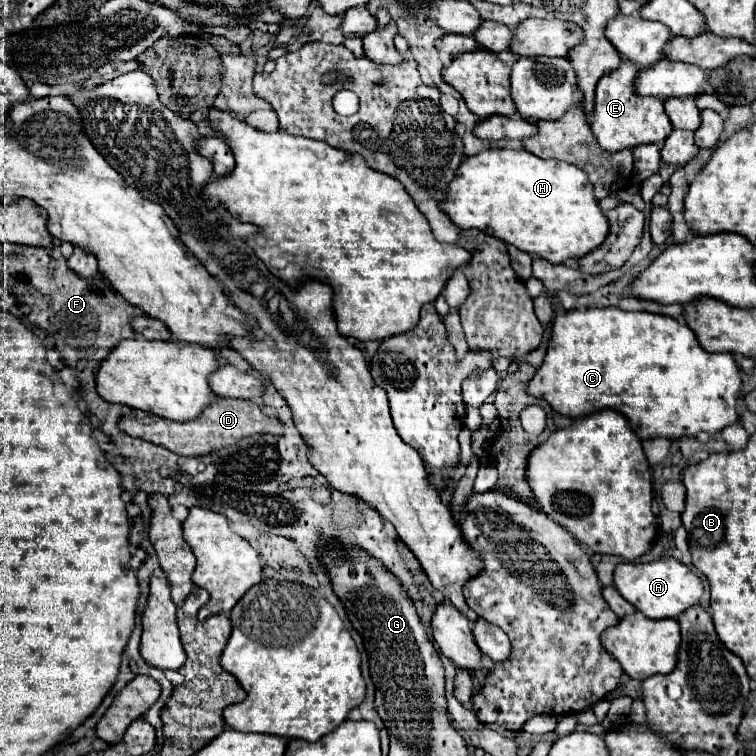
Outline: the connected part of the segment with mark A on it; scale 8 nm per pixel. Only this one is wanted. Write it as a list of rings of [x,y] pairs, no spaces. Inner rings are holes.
[[[655,559],[649,563],[621,563],[615,569],[617,591],[635,605],[649,619],[677,619],[685,609],[699,603],[703,595],[703,581],[685,563],[677,559]]]

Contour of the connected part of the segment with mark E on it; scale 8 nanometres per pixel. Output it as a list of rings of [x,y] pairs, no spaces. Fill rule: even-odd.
[[[623,61],[615,71],[603,75],[597,83],[595,107],[589,115],[589,123],[599,145],[611,153],[619,149],[633,149],[643,143],[663,143],[673,131],[673,125],[663,111],[663,101],[659,97],[645,97],[635,91],[637,75],[639,67],[631,61]]]

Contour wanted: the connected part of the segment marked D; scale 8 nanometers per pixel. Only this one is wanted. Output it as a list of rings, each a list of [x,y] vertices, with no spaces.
[[[221,397],[215,399],[215,403],[211,403],[211,407],[207,407],[207,411],[203,411],[203,415],[199,419],[193,419],[187,423],[169,421],[169,419],[149,415],[147,411],[137,411],[137,409],[123,415],[119,423],[121,423],[119,427],[127,435],[151,441],[151,443],[161,445],[183,457],[201,457],[201,455],[219,451],[221,447],[229,447],[255,433],[271,433],[271,435],[283,433],[281,421],[265,415],[261,405],[257,405],[253,401],[245,401],[245,399],[221,399]]]

